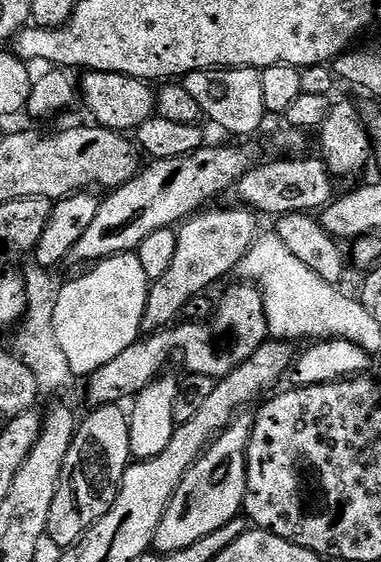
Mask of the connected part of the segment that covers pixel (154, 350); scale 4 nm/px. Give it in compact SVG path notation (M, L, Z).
M252 282L239 283L234 285L233 288L226 289L224 297L219 297L218 303L215 305L215 315L207 322L180 322L175 326L169 326L161 331L153 332L147 338L130 345L126 350L122 350L122 354L118 354L118 358L114 358L110 362L106 362L106 366L102 366L98 371L93 372L86 380L89 405L120 404L122 400L120 396L135 398L146 385L152 383L167 369L164 367L175 356L177 362L184 367L183 371L185 373L206 374L216 381L224 376L229 376L234 370L238 370L238 366L242 366L242 362L250 359L269 339L268 323L266 322L264 303L262 302L262 294L259 287Z

